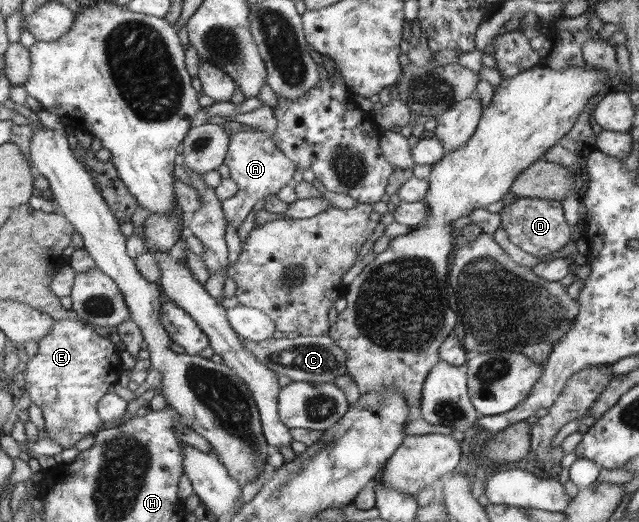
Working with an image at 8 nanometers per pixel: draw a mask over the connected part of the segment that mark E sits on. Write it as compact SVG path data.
M77 320L54 321L54 326L51 327L50 333L47 334L47 337L41 339L38 344L39 349L37 355L31 358L29 357L25 372L23 372L23 378L24 381L26 381L24 390L29 394L31 404L38 406L42 410L45 420L44 427L49 433L48 437L52 438L57 444L63 446L64 449L71 448L77 440L81 440L81 438L87 436L87 434L98 432L99 428L97 428L97 426L101 424L102 419L98 414L98 403L106 397L109 388L111 388L113 384L119 382L121 374L125 371L122 364L121 351L117 350L117 346L111 346L111 344L98 344L97 336L91 335L91 326L87 326L87 324L83 324L83 321Z

